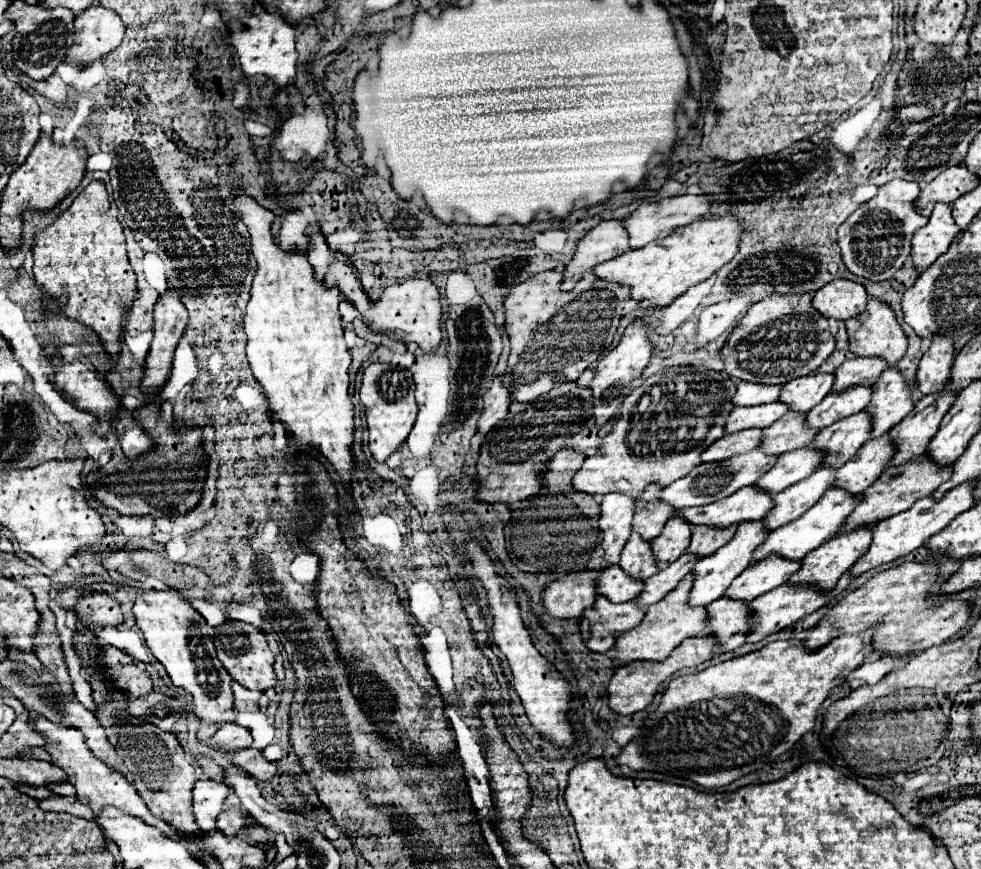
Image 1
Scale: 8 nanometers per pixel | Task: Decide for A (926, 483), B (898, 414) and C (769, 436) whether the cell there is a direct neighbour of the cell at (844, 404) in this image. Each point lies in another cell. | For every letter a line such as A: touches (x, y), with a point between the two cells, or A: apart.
A: apart
B: touches (869, 399)
C: touches (809, 427)

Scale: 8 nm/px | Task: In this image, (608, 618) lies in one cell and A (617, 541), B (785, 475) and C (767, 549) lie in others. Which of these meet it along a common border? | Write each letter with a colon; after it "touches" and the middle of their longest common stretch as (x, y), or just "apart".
A: apart
B: apart
C: apart

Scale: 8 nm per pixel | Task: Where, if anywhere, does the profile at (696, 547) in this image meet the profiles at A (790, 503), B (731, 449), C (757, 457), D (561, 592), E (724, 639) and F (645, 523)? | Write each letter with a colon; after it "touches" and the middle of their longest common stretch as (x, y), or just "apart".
A: apart
B: apart
C: apart
D: apart
E: apart
F: apart

